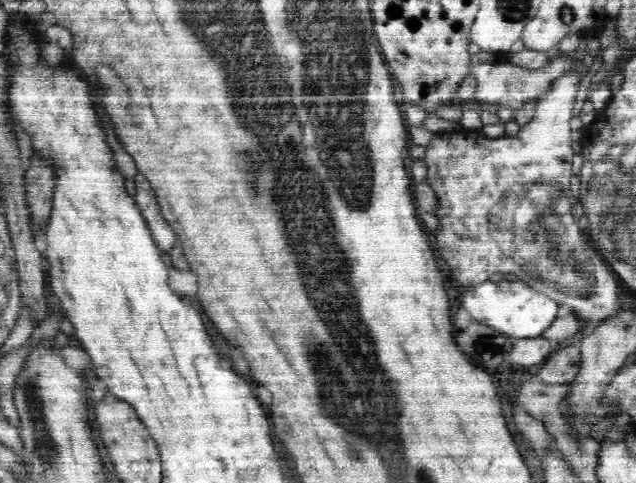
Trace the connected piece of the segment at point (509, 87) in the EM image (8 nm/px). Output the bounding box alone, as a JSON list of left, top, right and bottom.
[471,50,563,111]

